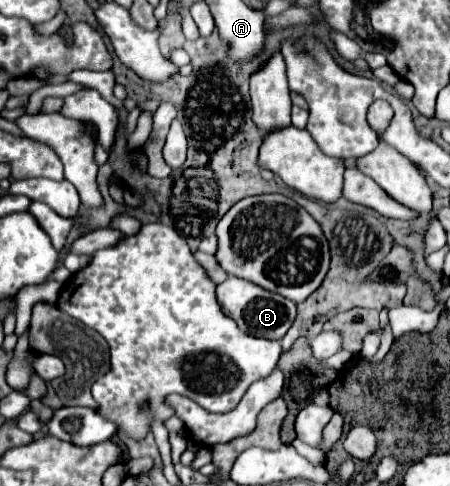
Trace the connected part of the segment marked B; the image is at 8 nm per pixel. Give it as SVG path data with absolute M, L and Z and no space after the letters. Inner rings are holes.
M228 276L226 282L216 286L216 298L218 298L222 312L226 316L230 316L244 334L250 334L256 338L282 340L296 316L296 304L292 300L288 300L284 296L276 296L274 292L268 292L252 282L246 282L242 278L234 278L234 276Z

